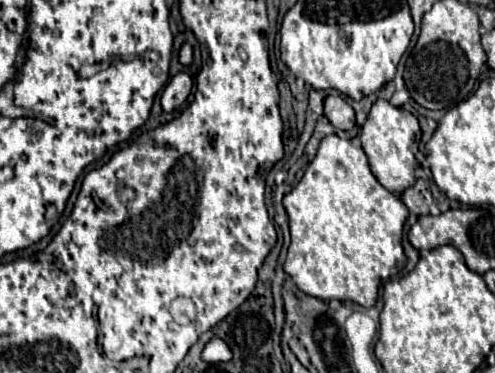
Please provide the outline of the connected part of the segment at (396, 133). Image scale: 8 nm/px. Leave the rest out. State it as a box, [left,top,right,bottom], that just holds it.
[360,99,422,193]

